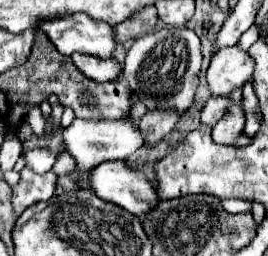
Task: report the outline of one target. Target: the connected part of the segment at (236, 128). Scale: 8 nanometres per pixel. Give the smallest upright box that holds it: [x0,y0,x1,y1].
[213,106,245,146]

